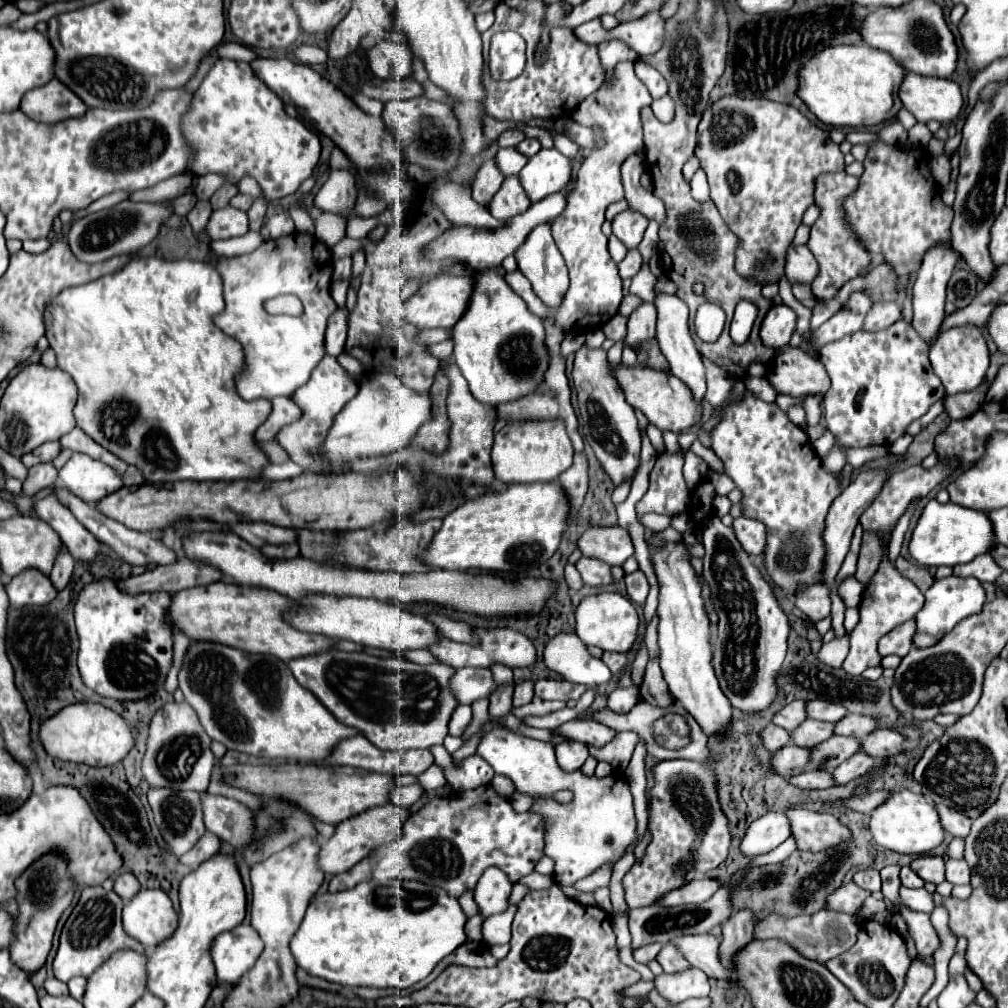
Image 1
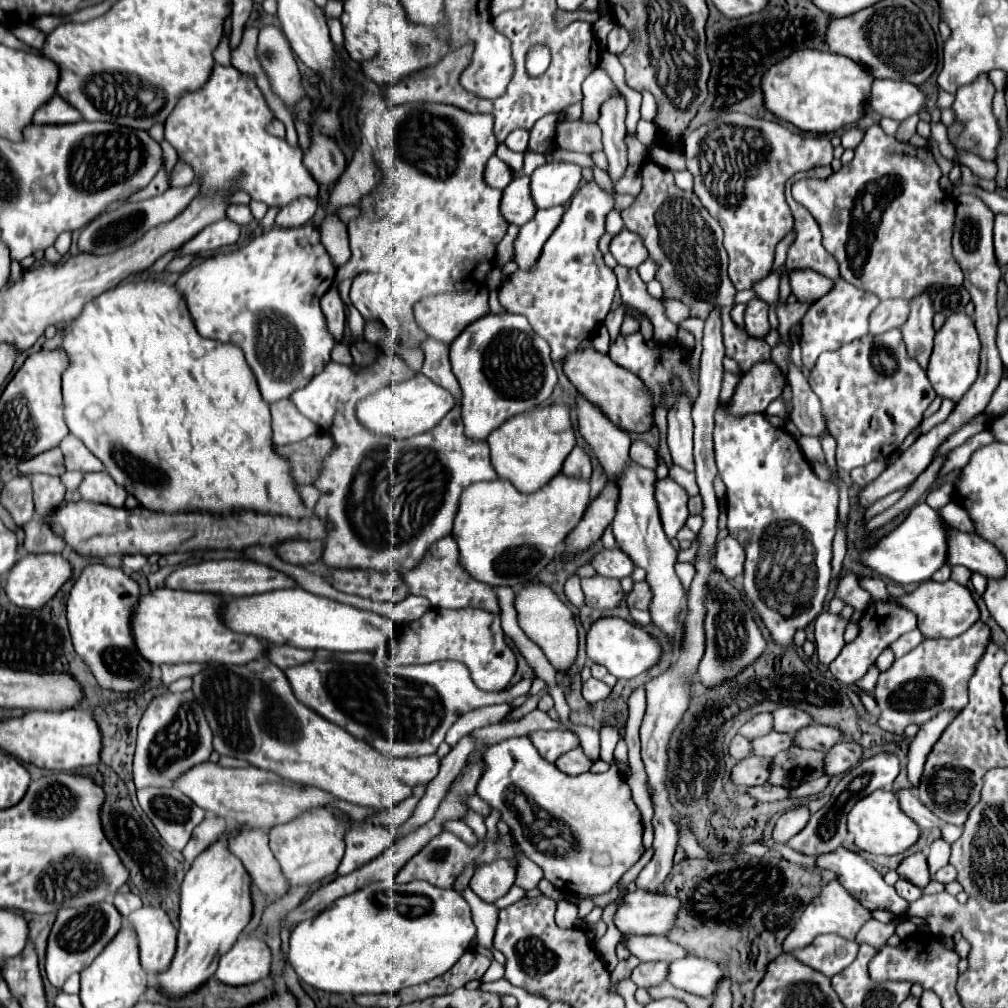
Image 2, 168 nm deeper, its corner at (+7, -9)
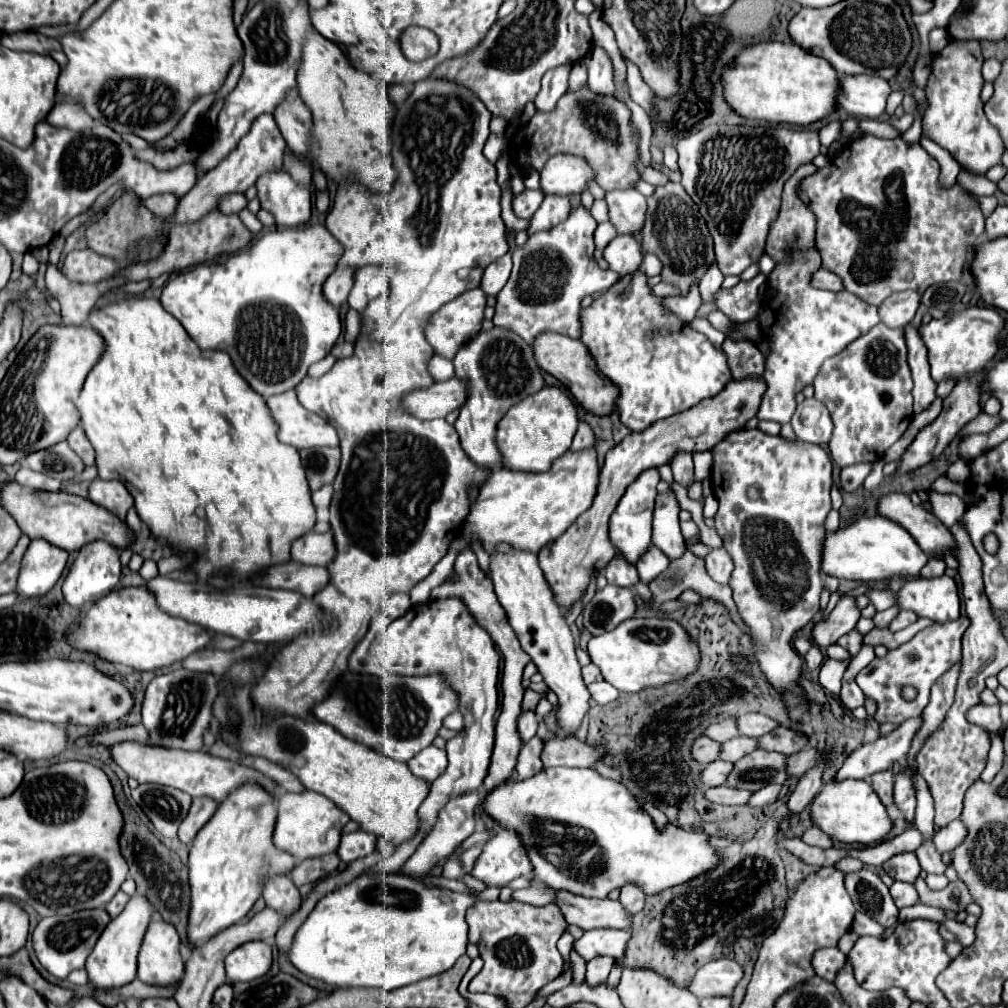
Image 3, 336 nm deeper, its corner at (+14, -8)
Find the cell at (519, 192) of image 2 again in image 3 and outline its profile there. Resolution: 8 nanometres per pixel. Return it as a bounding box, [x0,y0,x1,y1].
[513,189,543,219]

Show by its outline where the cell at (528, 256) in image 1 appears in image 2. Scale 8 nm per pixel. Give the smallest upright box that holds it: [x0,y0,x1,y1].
[514,206,566,268]

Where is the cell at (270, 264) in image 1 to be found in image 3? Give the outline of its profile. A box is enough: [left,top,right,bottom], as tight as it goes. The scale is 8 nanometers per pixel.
[161,225,343,397]

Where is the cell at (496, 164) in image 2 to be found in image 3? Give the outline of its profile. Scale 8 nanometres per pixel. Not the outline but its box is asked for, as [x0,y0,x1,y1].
[483,133,505,165]

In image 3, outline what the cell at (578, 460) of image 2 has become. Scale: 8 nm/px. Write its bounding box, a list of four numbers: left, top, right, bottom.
[571,423,595,451]

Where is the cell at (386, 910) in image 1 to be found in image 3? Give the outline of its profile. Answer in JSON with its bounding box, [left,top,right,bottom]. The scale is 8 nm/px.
[289,875,473,991]

